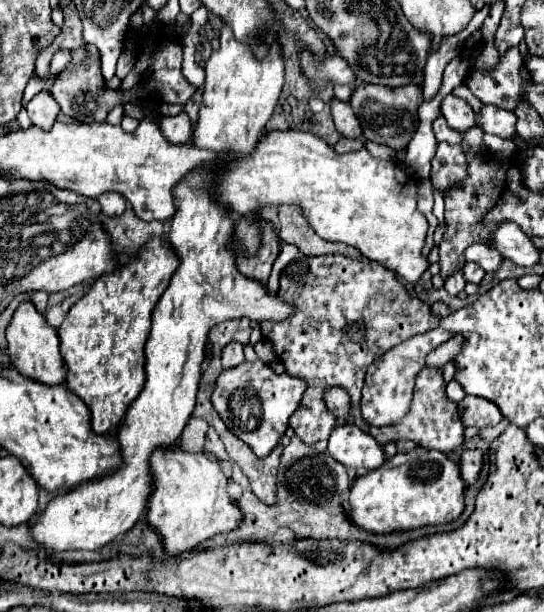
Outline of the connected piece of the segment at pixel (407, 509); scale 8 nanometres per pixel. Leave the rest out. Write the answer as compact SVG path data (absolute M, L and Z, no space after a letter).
M415 447L411 453L407 453L405 463L401 463L397 467L383 465L375 471L369 471L355 479L355 483L351 487L351 495L349 495L349 517L355 525L359 525L365 531L375 533L375 535L413 531L413 529L427 527L427 525L453 523L465 509L463 497L465 497L465 481L461 479L459 465L441 451Z

